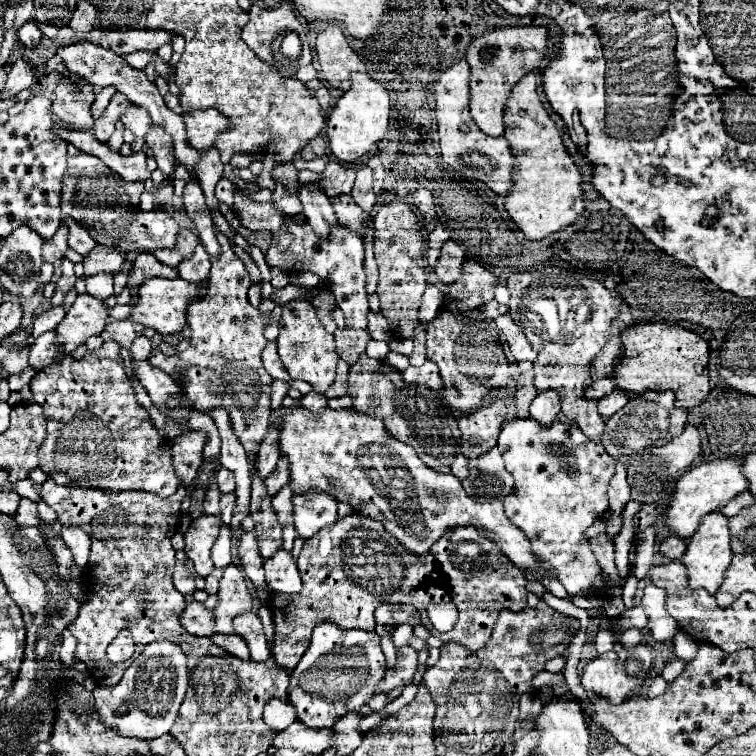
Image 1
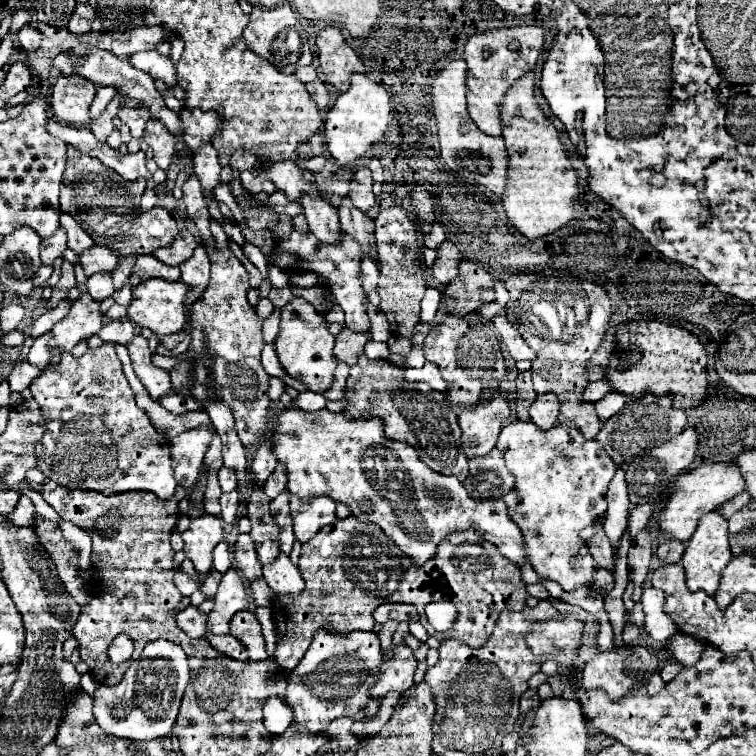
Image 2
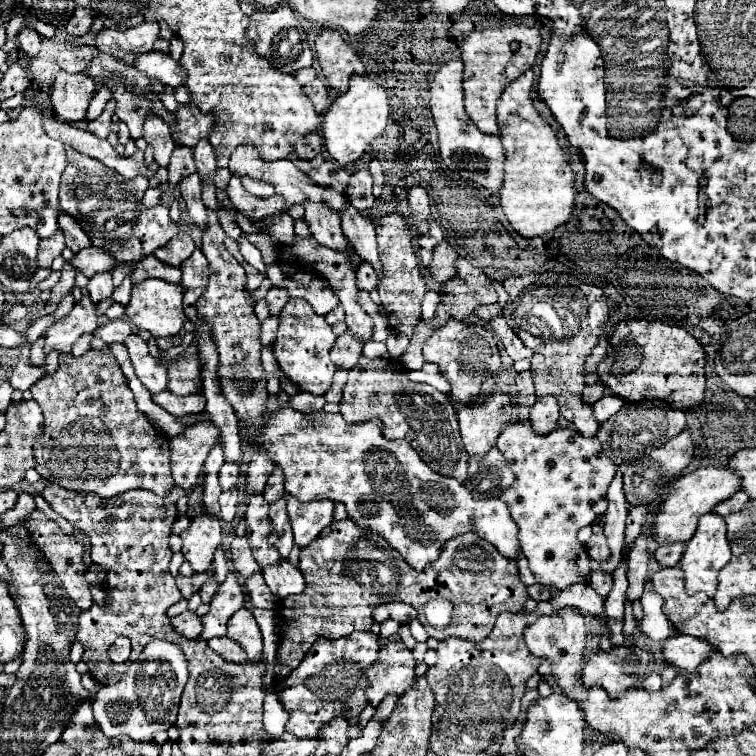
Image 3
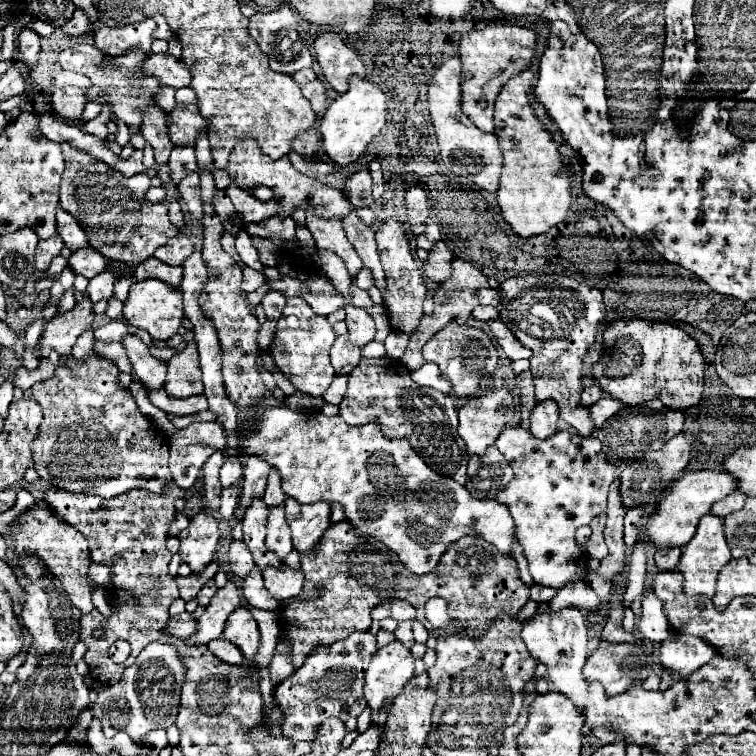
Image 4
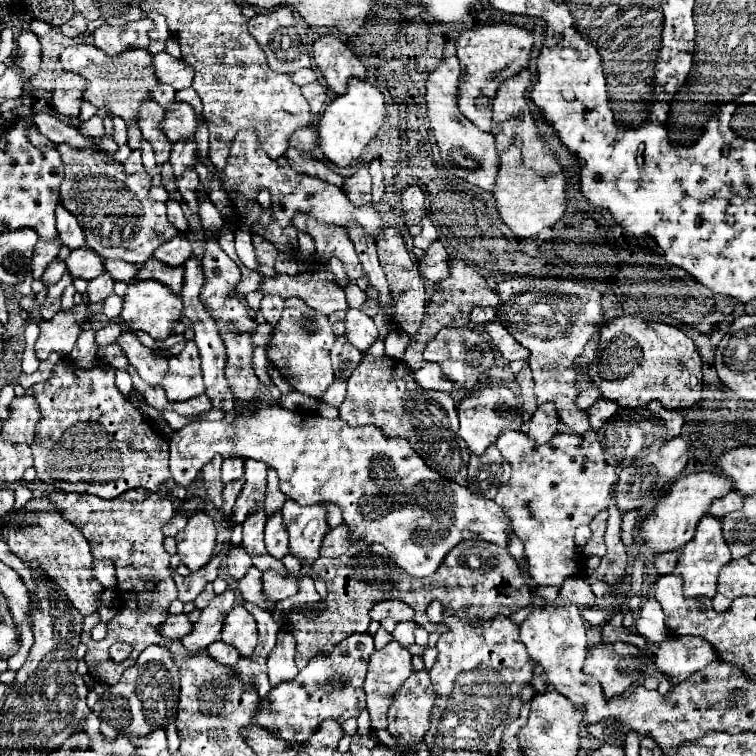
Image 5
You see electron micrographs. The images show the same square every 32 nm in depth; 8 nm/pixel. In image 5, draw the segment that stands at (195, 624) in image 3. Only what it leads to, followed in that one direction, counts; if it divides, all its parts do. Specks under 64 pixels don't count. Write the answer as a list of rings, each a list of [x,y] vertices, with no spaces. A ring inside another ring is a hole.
[[[176,614],[176,616],[168,616],[158,626],[158,632],[168,640],[176,640],[176,638],[186,636],[186,632],[190,632],[190,628],[192,628],[192,624],[188,622],[188,616],[186,614]]]

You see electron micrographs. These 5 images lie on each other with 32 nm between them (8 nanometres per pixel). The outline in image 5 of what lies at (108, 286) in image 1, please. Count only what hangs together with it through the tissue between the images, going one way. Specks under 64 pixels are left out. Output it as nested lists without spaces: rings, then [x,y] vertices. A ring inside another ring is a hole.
[[[102,272],[98,278],[88,282],[88,302],[104,302],[104,298],[112,292],[112,280],[110,276],[106,276],[106,272]]]

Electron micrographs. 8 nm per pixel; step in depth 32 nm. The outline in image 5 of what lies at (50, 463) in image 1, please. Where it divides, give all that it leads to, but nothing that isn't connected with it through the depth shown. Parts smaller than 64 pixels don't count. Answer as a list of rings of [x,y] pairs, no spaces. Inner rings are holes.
[[[62,358],[52,376],[32,390],[42,414],[32,442],[40,482],[60,492],[94,494],[112,500],[130,488],[154,492],[170,480],[168,440],[120,394],[114,384],[114,368],[96,364],[92,370],[82,370],[70,358]]]

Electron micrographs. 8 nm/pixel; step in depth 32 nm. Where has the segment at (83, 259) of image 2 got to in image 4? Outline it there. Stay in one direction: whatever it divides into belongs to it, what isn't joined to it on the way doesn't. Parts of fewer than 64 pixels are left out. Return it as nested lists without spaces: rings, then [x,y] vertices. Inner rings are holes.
[[[80,248],[76,252],[72,252],[72,256],[68,258],[68,268],[74,274],[82,274],[84,278],[94,278],[96,274],[100,274],[102,270],[106,270],[106,258],[102,258],[102,254],[94,252],[94,248]]]

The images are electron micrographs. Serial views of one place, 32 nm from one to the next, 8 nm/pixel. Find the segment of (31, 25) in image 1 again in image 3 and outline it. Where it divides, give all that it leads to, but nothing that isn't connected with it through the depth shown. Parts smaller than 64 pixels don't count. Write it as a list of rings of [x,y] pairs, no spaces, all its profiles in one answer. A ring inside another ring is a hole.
[[[22,28],[20,34],[18,34],[18,46],[20,46],[20,50],[24,52],[22,58],[24,58],[24,60],[36,58],[38,52],[40,52],[40,42],[42,42],[42,36],[40,36],[36,30],[32,30],[32,28]]]

